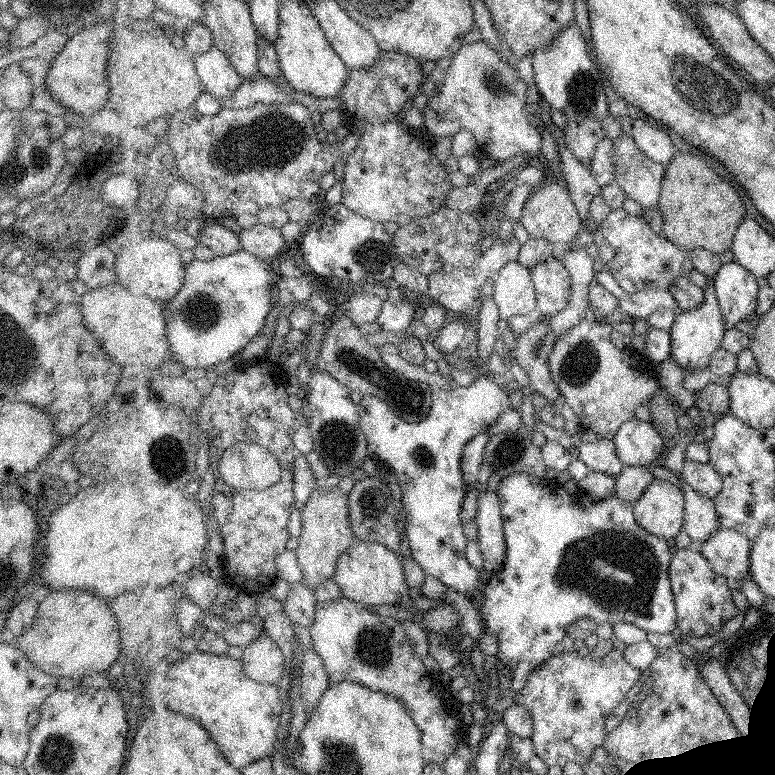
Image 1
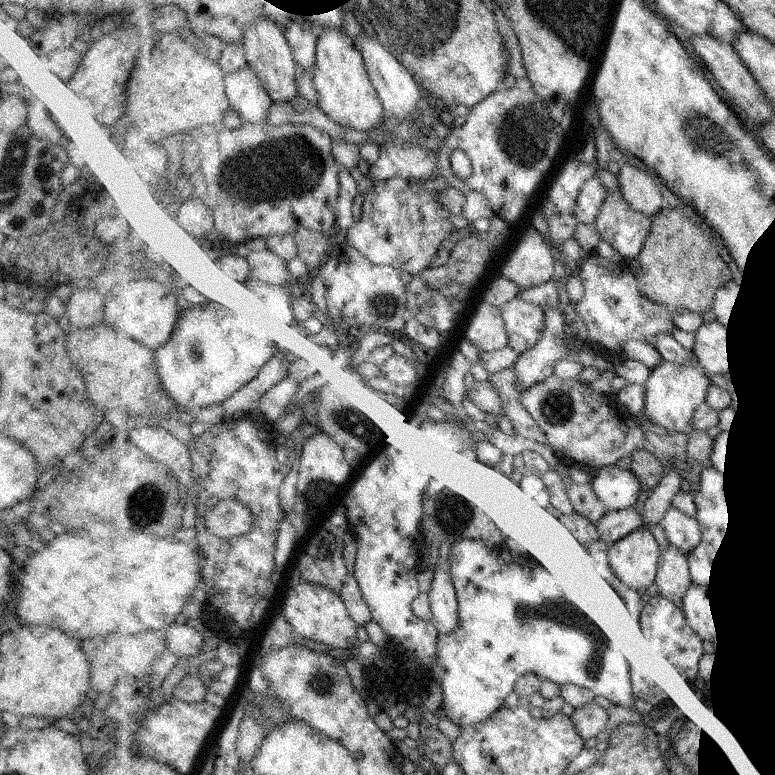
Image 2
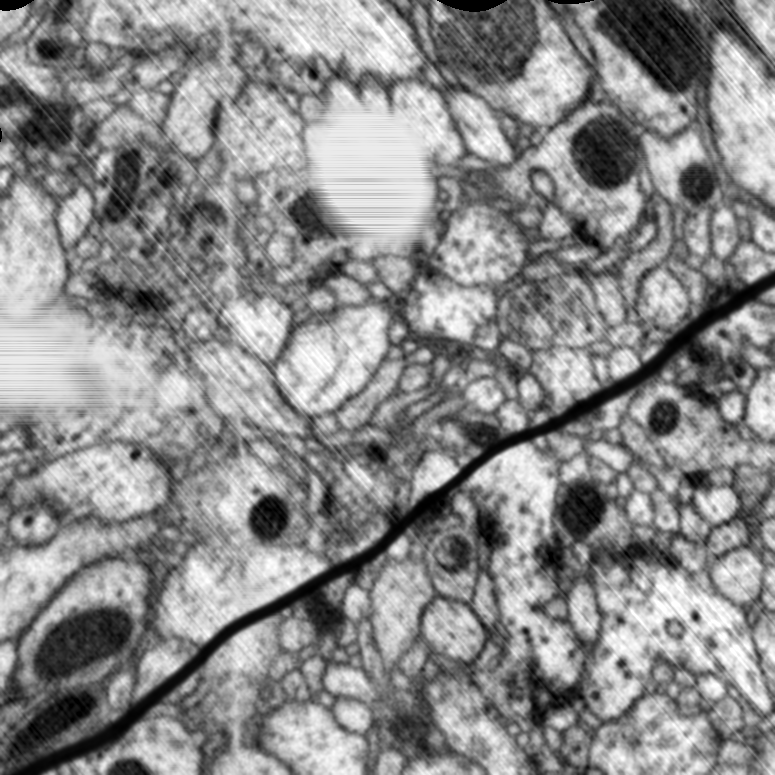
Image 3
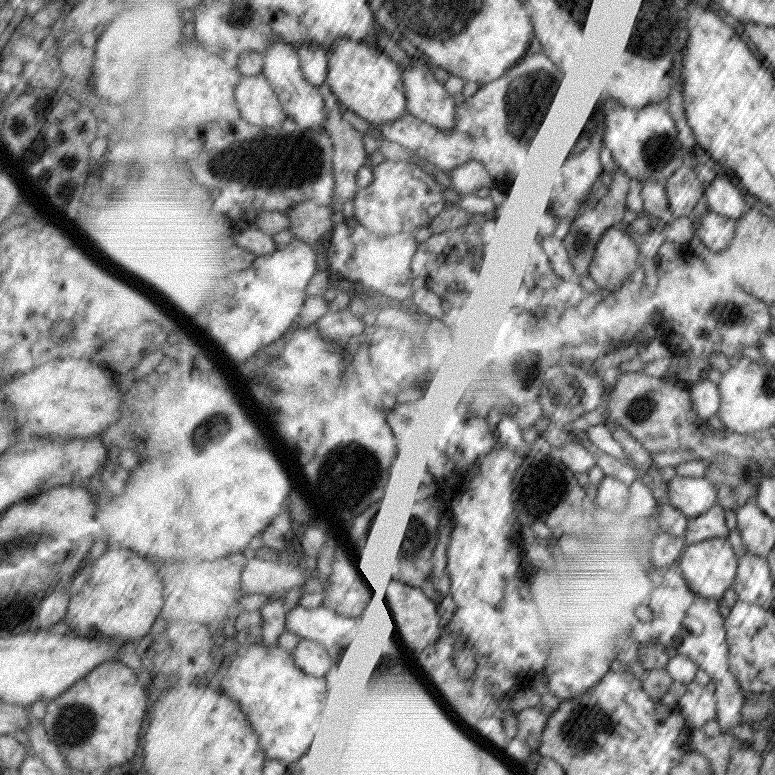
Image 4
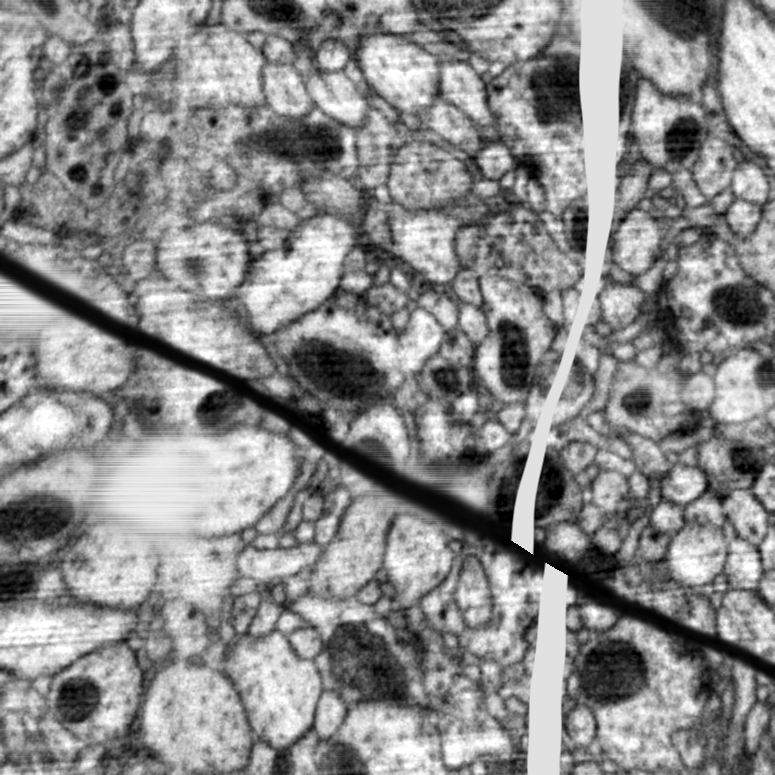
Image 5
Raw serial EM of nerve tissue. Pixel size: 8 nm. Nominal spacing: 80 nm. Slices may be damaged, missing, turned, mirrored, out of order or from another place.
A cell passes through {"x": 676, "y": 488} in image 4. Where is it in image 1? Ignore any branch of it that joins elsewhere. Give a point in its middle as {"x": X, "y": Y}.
{"x": 639, "y": 443}

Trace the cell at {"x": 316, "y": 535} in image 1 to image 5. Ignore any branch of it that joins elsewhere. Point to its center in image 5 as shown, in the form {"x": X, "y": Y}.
{"x": 355, "y": 556}

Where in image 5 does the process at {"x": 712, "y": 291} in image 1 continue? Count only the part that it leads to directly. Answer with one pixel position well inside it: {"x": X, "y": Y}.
{"x": 749, "y": 384}

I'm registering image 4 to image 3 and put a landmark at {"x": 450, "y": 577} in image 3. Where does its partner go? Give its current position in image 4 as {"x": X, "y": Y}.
{"x": 405, "y": 556}

